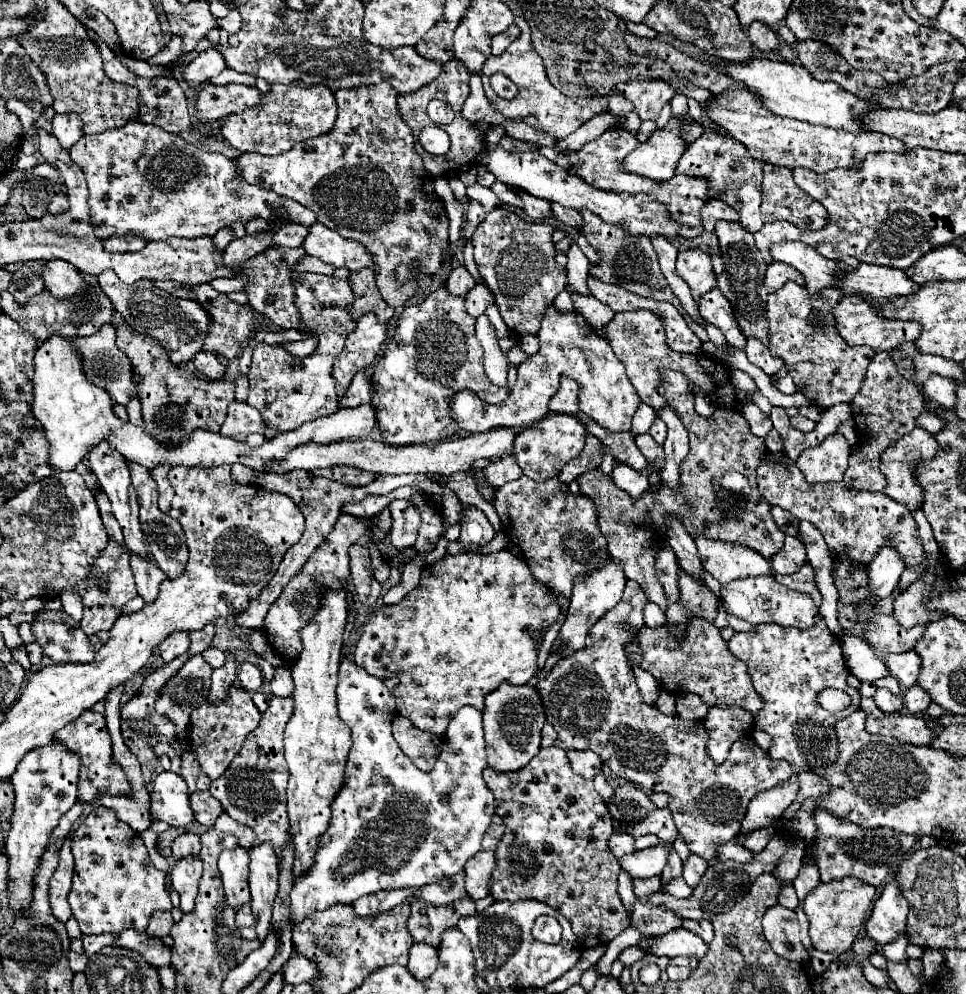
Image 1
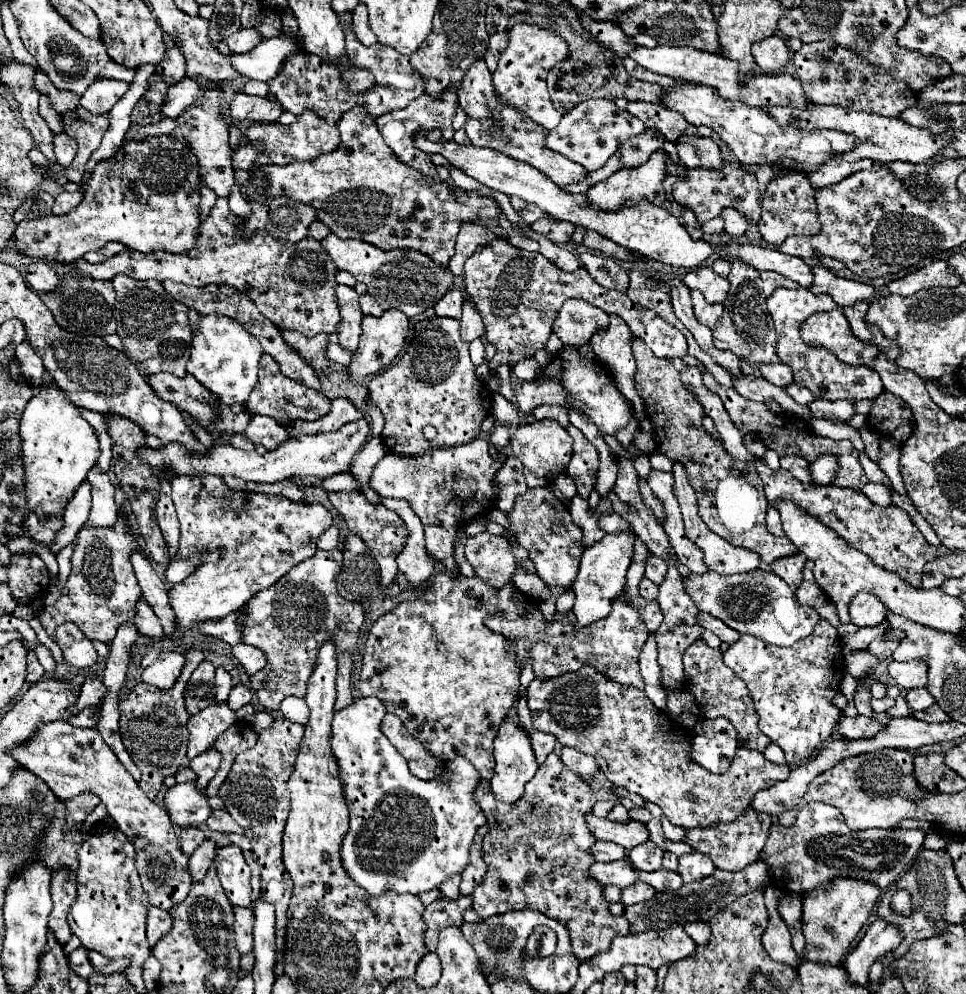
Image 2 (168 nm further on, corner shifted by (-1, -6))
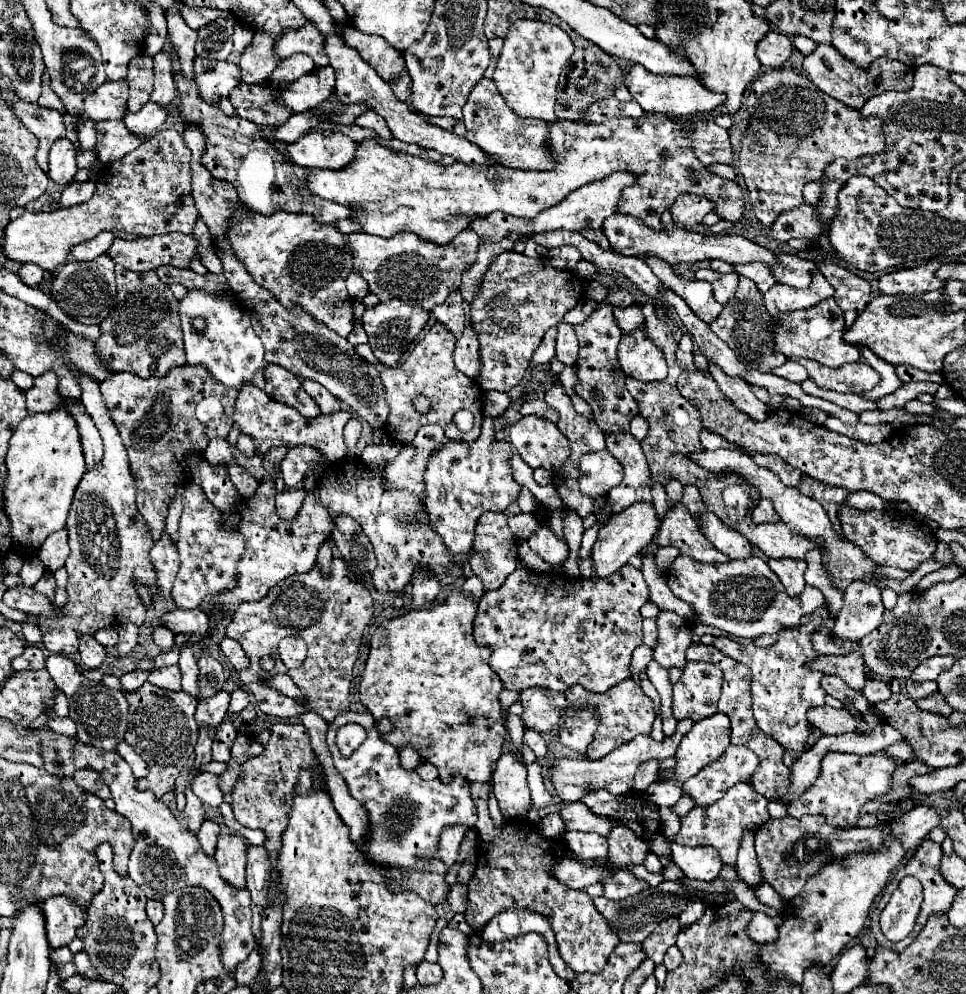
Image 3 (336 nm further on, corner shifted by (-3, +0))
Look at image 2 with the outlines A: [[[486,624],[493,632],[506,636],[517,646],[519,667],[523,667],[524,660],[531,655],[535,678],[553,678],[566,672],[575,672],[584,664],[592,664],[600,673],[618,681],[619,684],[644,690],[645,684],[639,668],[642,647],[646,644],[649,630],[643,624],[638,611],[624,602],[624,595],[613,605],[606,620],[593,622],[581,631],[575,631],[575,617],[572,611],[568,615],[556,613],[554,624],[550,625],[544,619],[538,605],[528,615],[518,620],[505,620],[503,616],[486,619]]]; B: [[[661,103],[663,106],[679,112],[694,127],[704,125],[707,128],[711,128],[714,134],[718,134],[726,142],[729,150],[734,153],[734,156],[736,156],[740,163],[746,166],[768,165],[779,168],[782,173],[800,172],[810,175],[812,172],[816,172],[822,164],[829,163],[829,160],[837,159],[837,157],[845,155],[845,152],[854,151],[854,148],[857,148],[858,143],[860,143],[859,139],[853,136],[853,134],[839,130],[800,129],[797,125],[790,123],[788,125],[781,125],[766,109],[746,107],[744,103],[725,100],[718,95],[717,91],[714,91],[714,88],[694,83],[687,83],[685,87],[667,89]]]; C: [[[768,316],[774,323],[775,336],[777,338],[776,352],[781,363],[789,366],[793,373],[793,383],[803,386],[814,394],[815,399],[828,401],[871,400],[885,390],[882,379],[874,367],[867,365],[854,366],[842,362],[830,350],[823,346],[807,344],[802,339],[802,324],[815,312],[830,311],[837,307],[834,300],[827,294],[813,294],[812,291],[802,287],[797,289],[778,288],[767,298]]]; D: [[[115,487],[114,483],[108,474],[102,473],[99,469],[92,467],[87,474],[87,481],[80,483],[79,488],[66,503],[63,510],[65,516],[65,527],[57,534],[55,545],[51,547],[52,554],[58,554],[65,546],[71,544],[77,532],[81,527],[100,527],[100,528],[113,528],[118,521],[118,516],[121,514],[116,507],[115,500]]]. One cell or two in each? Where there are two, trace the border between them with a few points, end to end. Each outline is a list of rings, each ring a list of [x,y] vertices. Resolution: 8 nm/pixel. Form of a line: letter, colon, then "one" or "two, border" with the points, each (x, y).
A: one
B: one
C: one
D: two, border (86, 481), (90, 484), (90, 506), (87, 517), (81, 524), (82, 526)

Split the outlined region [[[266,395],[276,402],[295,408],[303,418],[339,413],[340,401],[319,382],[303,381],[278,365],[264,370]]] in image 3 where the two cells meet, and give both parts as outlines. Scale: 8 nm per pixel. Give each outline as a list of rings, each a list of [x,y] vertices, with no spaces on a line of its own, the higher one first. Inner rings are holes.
[[[268,365],[264,372],[265,391],[269,398],[295,408],[303,418],[312,419],[320,415],[320,408],[304,391],[301,379],[278,365]]]
[[[302,380],[302,384],[304,391],[316,401],[320,413],[324,415],[339,413],[340,401],[332,397],[332,394],[328,393],[319,382]]]

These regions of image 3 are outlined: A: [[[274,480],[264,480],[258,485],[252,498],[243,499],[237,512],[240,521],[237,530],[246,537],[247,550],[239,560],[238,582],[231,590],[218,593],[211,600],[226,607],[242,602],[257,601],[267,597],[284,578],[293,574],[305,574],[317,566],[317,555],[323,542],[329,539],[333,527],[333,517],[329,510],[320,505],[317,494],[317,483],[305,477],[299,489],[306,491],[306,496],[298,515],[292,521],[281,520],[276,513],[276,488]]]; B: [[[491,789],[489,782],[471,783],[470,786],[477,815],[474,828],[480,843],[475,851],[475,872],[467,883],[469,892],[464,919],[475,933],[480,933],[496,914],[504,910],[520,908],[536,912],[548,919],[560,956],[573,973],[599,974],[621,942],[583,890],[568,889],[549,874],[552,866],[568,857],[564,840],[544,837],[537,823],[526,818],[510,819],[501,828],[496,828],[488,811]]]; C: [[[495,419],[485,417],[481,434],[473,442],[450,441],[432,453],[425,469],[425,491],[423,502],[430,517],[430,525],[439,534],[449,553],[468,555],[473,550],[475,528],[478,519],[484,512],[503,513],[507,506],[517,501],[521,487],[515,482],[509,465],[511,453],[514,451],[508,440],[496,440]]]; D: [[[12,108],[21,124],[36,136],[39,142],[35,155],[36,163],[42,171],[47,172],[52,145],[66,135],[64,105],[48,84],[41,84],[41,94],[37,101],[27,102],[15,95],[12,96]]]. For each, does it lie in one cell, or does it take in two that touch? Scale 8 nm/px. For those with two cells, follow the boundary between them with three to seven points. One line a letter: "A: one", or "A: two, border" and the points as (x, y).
A: one
B: one
C: one
D: two, border (37, 100), (42, 105), (51, 106), (63, 114)

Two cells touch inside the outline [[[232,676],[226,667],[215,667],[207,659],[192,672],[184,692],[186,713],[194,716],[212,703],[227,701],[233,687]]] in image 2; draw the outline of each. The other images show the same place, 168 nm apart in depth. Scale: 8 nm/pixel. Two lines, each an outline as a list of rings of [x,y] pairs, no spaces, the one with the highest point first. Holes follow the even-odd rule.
[[[207,659],[200,662],[192,672],[184,692],[186,713],[194,716],[197,712],[215,703],[215,665]]]
[[[215,667],[215,703],[228,700],[229,692],[233,687],[232,682],[232,676],[226,667]]]

